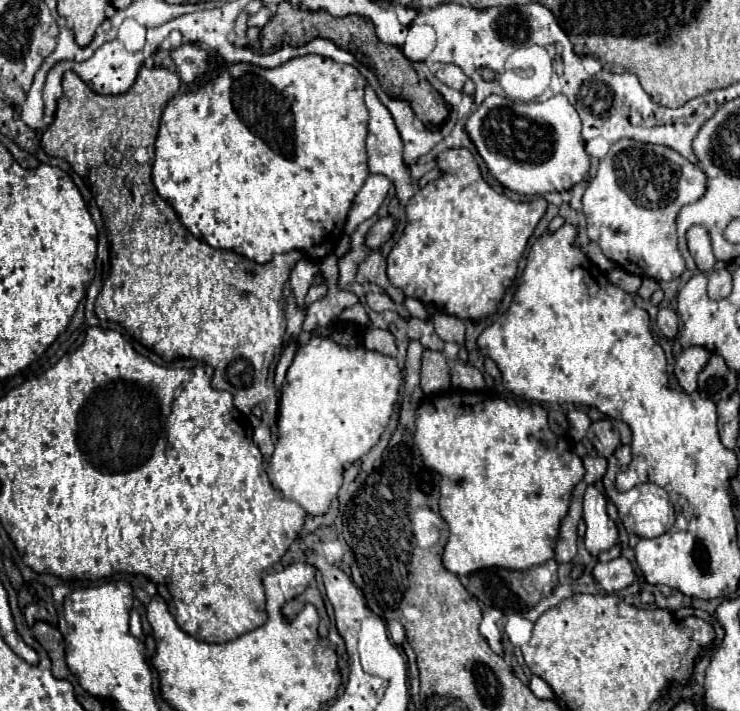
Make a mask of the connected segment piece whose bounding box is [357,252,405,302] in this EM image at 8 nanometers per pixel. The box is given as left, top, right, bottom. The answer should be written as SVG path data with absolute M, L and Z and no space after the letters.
M369 252L367 260L359 266L359 274L357 274L357 282L363 282L363 280L369 280L373 284L377 284L379 288L383 288L393 300L397 302L403 302L405 294L401 290L397 290L389 278L387 278L387 264L385 264L385 258L379 254L379 252Z

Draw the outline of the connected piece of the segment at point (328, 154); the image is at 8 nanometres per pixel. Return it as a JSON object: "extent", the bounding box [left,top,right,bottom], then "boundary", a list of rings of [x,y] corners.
{"extent":[153,54,369,264],"boundary":[[[211,54],[209,62],[217,66],[215,76],[209,80],[195,80],[191,86],[187,86],[187,92],[171,98],[163,110],[157,144],[155,144],[155,162],[153,162],[153,184],[159,196],[173,206],[183,226],[195,238],[207,242],[213,248],[239,252],[241,256],[247,256],[249,260],[255,260],[259,264],[265,264],[273,256],[291,250],[301,250],[305,252],[307,258],[319,262],[323,256],[333,252],[337,242],[341,240],[351,202],[357,196],[359,188],[363,186],[363,180],[367,180],[369,176],[367,154],[365,154],[365,138],[367,138],[367,122],[369,122],[369,112],[363,104],[363,90],[367,86],[365,76],[355,66],[339,64],[319,54],[297,56],[277,68],[261,68],[247,62],[229,64],[219,54]]]}

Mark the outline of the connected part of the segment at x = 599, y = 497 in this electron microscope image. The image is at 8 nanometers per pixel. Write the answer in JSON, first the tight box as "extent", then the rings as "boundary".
{"extent":[583,486,619,558],"boundary":[[[589,486],[583,500],[583,520],[587,526],[585,546],[593,558],[619,542],[619,530],[607,516],[607,498],[595,486]]]}

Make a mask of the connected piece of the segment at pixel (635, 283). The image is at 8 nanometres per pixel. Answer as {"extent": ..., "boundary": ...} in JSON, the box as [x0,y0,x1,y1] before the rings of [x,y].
{"extent":[607,268,641,294],"boundary":[[[619,268],[613,270],[613,272],[609,272],[607,278],[609,278],[615,286],[623,288],[623,290],[629,292],[629,294],[637,294],[637,290],[639,290],[639,286],[641,286],[641,278],[639,278],[639,276],[633,276],[633,274],[629,274],[629,272],[625,272],[625,270],[619,270]]]}

